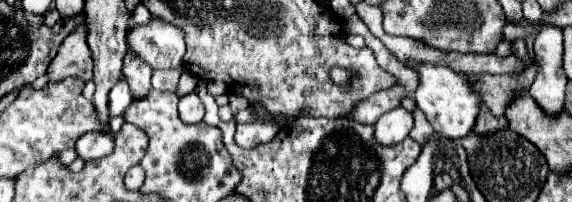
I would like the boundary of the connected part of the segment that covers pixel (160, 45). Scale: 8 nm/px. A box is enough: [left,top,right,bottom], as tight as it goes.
[126,19,186,69]

